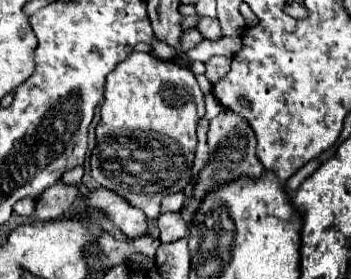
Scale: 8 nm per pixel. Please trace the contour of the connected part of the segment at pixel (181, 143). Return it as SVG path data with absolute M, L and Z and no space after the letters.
M131 53L107 75L105 101L101 107L101 121L97 125L97 145L91 153L93 179L101 187L125 197L125 201L141 209L147 219L157 219L163 197L183 191L191 181L197 147L195 129L203 115L203 93L189 69L181 69L173 61L161 63L149 53Z

